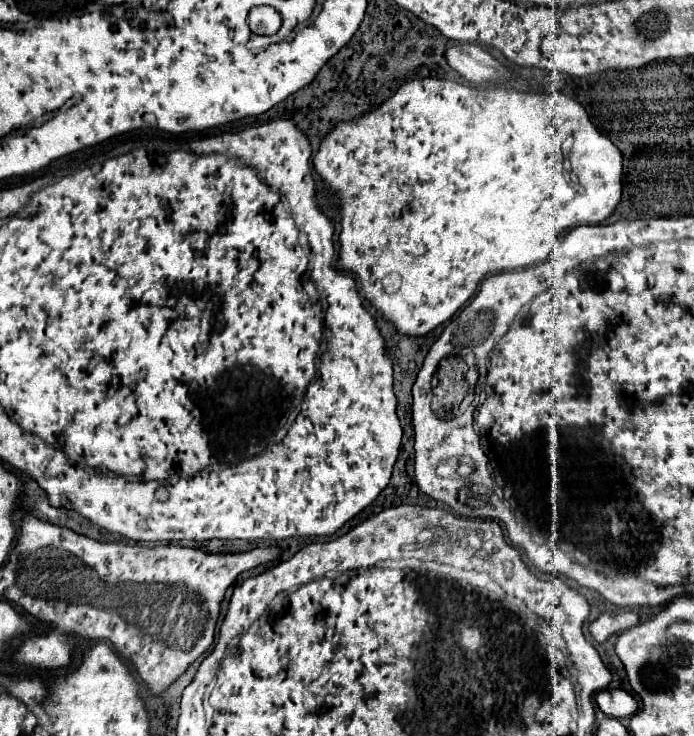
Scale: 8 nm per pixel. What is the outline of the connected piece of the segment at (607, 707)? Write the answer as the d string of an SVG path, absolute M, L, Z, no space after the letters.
M606 689L596 695L596 703L602 709L602 713L622 719L632 717L638 711L638 701L624 689Z

